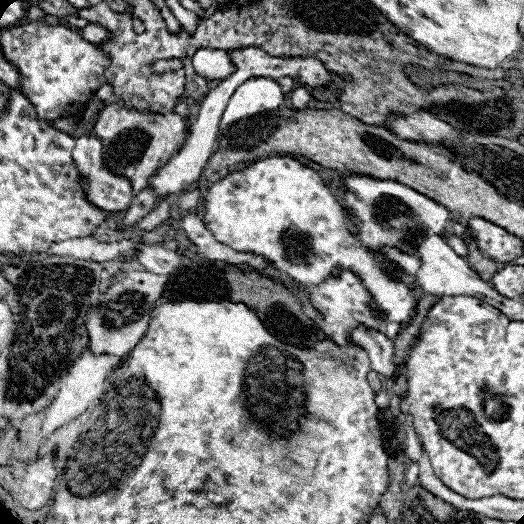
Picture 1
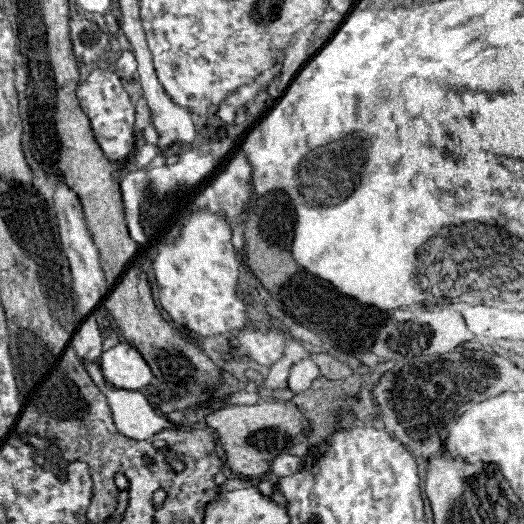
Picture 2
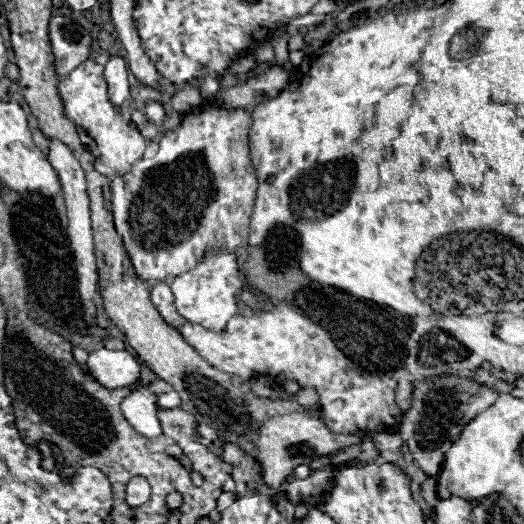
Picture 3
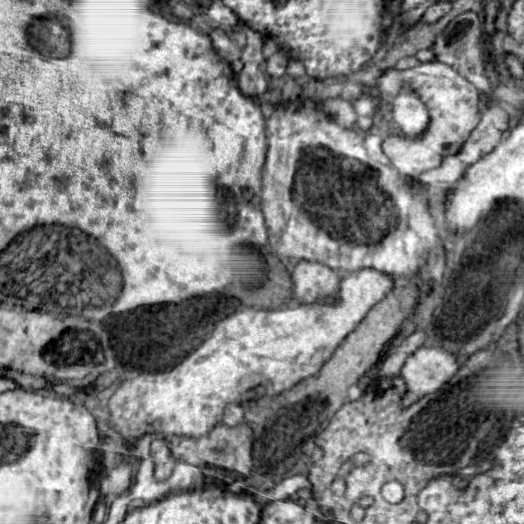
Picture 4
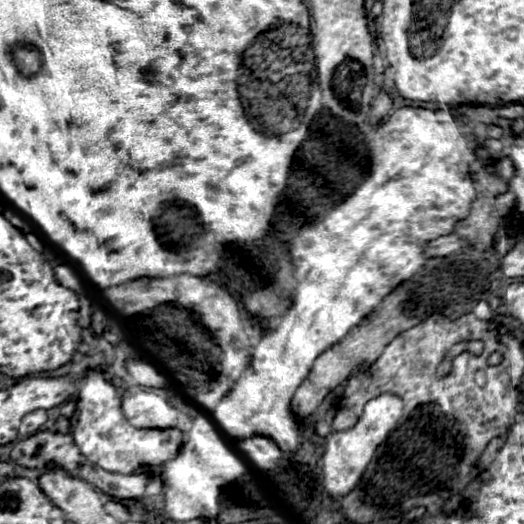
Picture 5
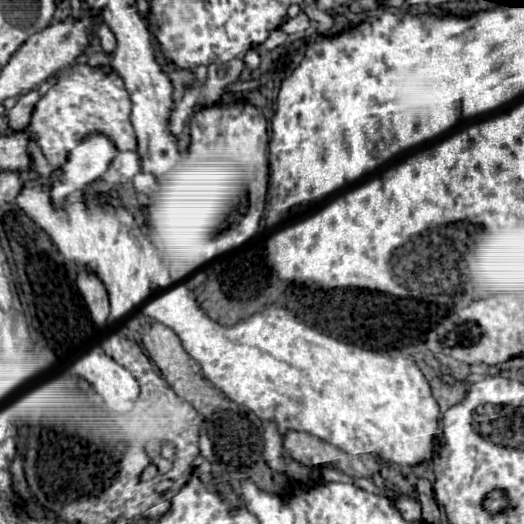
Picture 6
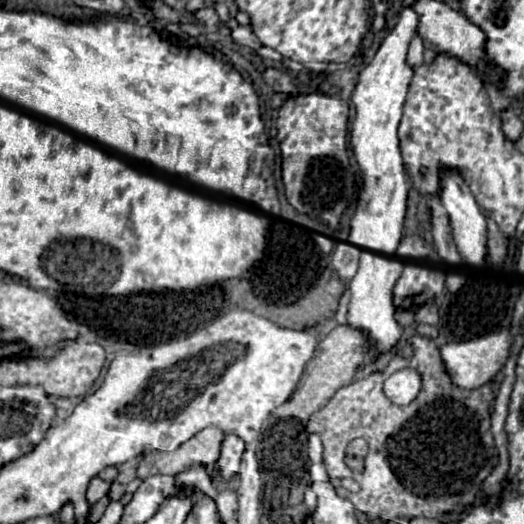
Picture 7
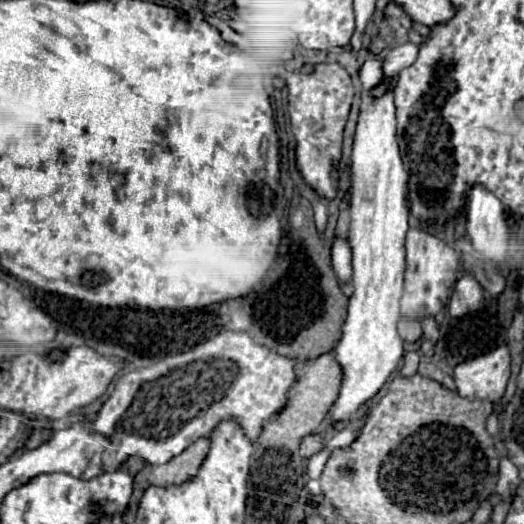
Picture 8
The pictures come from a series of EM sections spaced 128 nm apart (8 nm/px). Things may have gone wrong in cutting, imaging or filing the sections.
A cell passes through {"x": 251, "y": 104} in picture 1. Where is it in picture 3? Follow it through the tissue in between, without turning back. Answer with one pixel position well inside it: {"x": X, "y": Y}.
{"x": 110, "y": 368}

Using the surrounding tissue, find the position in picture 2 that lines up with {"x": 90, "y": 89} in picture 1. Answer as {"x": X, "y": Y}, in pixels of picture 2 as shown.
{"x": 236, "y": 499}

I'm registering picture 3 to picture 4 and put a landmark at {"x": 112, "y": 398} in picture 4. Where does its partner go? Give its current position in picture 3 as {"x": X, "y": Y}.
{"x": 416, "y": 403}

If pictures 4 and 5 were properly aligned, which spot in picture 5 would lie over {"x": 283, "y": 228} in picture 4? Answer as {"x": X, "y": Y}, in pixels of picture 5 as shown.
{"x": 206, "y": 295}

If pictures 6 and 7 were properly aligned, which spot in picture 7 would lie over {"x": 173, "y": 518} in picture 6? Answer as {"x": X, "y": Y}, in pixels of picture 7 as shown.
{"x": 343, "y": 523}

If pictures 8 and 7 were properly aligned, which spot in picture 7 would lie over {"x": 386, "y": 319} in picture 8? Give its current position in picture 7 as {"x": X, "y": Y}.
{"x": 391, "y": 303}

